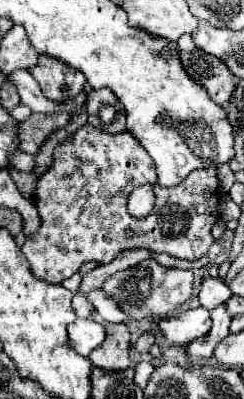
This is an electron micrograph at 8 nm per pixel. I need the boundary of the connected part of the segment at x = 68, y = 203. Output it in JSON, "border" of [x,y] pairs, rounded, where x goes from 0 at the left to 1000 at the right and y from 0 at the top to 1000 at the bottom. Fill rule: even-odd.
{"border":[[[348,311],[225,371],[209,421],[160,441],[143,511],[168,566],[111,591],[86,632],[119,652],[135,692],[201,712],[250,712],[250,702],[299,692],[348,657],[430,662],[488,632],[545,622],[807,652],[881,607],[865,566],[898,546],[889,476],[881,421],[799,426],[758,456],[709,471],[652,466],[619,391],[537,336],[439,336]],[[586,461],[627,466],[635,516],[611,541],[570,551],[520,531],[520,496]]]}

